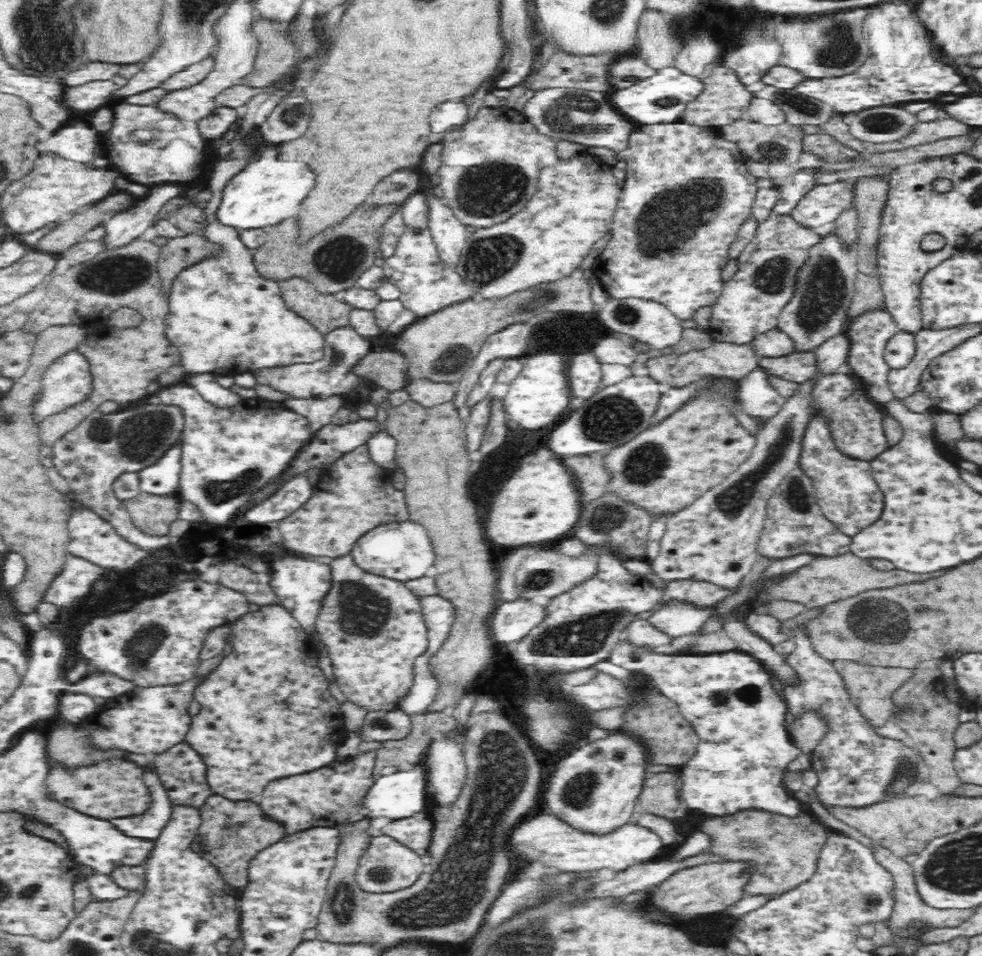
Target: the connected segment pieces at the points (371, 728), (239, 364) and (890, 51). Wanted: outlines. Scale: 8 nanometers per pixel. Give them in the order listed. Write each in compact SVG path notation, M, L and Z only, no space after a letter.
M378 710L368 712L357 730L360 739L366 742L386 742L403 739L411 729L410 715L402 710Z
M234 139L218 148L220 160L216 163L210 176L209 192L212 198L204 209L209 224L204 230L204 237L220 244L220 254L214 258L202 260L190 268L184 268L172 284L171 296L168 298L169 313L165 321L164 334L178 348L180 362L189 374L234 376L238 373L254 372L261 368L274 368L288 365L308 364L320 360L323 355L323 335L312 323L292 312L283 300L280 285L276 281L266 281L258 274L254 266L251 251L239 239L238 232L232 228L222 227L216 221L215 212L222 201L222 192L236 174L242 172L252 161L253 142Z
M882 4L880 8L872 8L870 16L864 20L863 35L869 47L869 55L854 74L840 78L810 79L796 69L780 65L772 68L762 81L766 85L796 89L804 96L818 98L843 115L866 108L928 100L936 98L938 94L948 94L954 86L962 84L962 76L932 56L932 46L926 38L928 30L920 22L917 14L906 4Z

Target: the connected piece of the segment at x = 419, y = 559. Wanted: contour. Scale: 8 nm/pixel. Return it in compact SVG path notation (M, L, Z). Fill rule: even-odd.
M410 519L406 522L382 523L362 533L362 536L354 541L354 548L349 553L354 564L364 572L398 582L416 580L424 577L424 572L434 562L432 544L426 532L421 524Z

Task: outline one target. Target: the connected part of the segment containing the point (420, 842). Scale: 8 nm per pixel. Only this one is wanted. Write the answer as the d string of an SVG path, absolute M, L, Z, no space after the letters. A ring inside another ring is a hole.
M414 816L401 818L386 824L380 834L393 838L410 850L424 853L430 842L433 823L430 820L418 820Z

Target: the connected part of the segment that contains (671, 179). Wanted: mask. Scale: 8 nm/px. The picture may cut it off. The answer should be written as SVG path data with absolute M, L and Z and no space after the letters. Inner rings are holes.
M654 124L654 126L645 126L635 128L629 136L628 146L622 151L624 162L626 162L626 178L620 188L618 196L618 210L614 214L614 222L610 226L610 242L606 244L602 256L599 256L592 268L592 274L598 280L603 290L607 292L610 298L646 298L662 304L668 311L675 314L680 320L688 320L693 317L694 311L700 306L714 306L714 302L720 296L724 281L720 275L722 269L729 261L728 249L738 234L740 226L751 217L751 208L754 205L757 194L757 179L748 173L748 167L742 162L746 160L745 155L728 140L724 140L720 134L714 134L710 130L700 126L690 126L690 124Z

